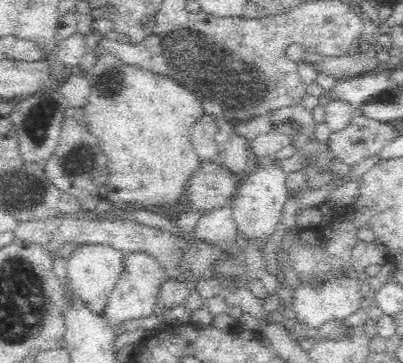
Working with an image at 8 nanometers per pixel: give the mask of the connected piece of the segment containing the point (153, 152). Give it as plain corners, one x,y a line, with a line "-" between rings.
105,53
105,55
101,55
101,57
97,56
95,66
91,68
87,74
90,81
90,90
88,100
82,107
83,117
87,127
100,141
103,154
108,160
107,181
102,190
102,198
111,203
113,209
117,209
117,207
121,209
121,207
133,205
139,209
157,210
158,207
163,207
163,205
175,205
184,202
185,189
200,167
199,158
197,158
194,147
192,146
191,129
205,113
201,102
195,97
195,94
189,91
185,86
179,85
176,81
173,81
169,76
157,75
156,73
141,69
138,65
123,63
112,53

